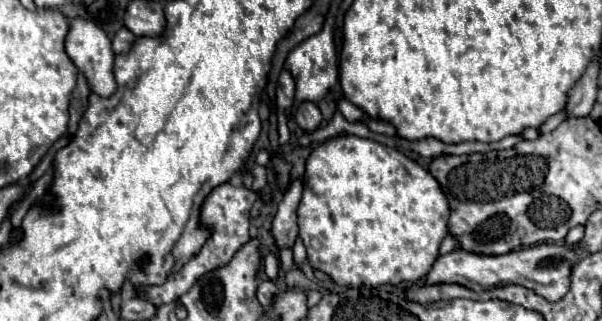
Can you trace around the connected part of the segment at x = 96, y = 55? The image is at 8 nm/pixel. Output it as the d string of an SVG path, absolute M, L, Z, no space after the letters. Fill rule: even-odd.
M83 17L69 19L69 33L65 37L65 51L71 57L71 61L81 69L89 81L91 91L95 91L101 97L109 97L115 93L117 83L113 77L113 49L109 35L93 21L85 21Z

